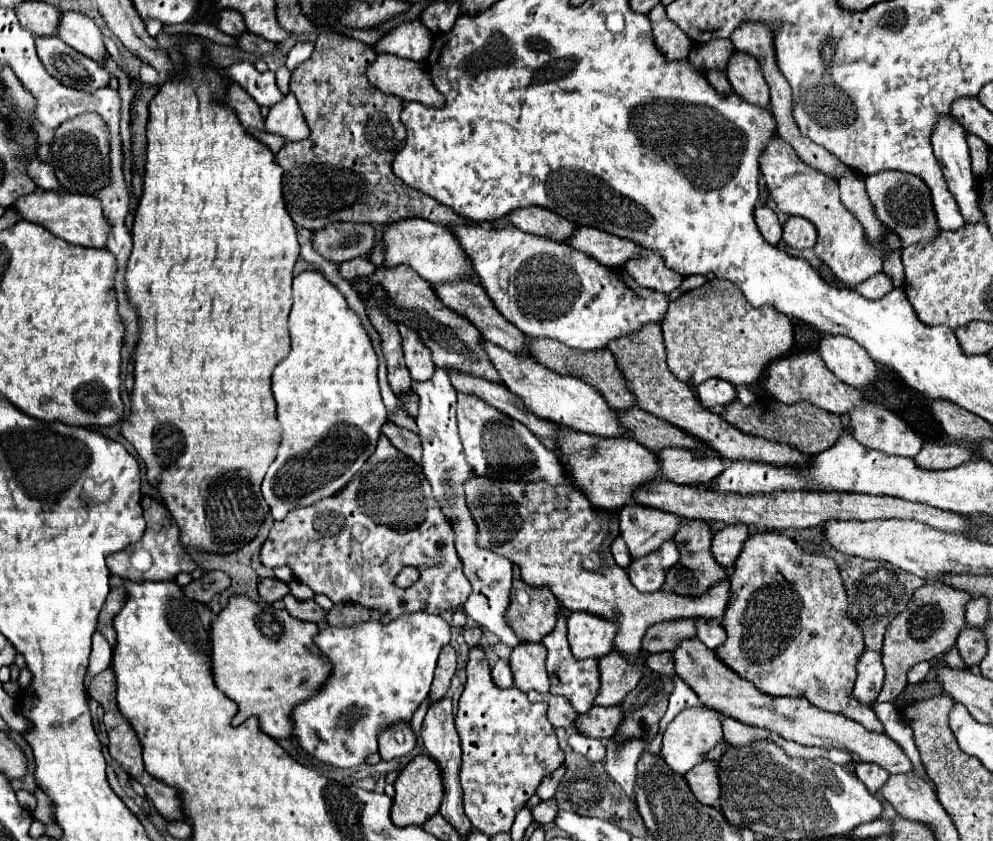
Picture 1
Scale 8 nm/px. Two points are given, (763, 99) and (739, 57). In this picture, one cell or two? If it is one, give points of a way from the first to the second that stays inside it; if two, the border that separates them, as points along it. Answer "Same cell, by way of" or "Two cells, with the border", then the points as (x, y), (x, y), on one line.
Same cell, by way of (751, 66)

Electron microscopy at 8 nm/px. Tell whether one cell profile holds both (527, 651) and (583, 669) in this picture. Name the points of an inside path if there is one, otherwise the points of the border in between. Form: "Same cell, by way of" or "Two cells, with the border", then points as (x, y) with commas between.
Two cells, with the border (541, 642), (542, 644), (544, 644), (547, 650), (547, 658), (545, 661), (545, 665), (547, 675), (549, 676), (550, 681), (549, 693)

